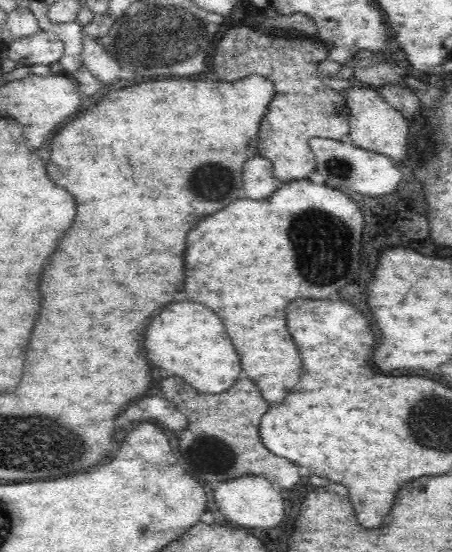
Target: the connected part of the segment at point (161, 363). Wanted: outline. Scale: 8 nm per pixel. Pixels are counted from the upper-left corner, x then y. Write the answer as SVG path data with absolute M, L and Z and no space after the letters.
M170 304L160 316L152 318L146 328L144 348L148 360L156 368L190 382L198 392L204 394L216 395L230 390L242 374L240 358L222 322L214 312L200 304Z

